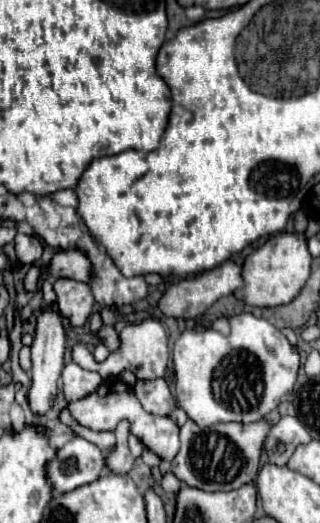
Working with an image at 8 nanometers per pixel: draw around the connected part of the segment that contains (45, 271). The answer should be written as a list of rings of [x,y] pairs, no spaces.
[[[77,249],[57,251],[47,267],[35,267],[35,265],[31,265],[31,269],[27,271],[27,275],[23,279],[25,289],[31,291],[31,293],[37,291],[37,281],[41,277],[49,279],[49,281],[67,277],[67,279],[75,279],[75,281],[85,281],[87,283],[89,277],[91,277],[91,263]]]

